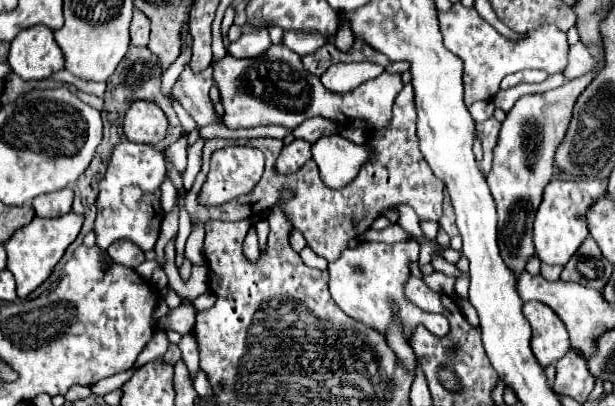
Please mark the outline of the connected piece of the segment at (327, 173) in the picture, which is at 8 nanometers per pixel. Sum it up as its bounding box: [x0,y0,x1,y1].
[313,134,371,188]

